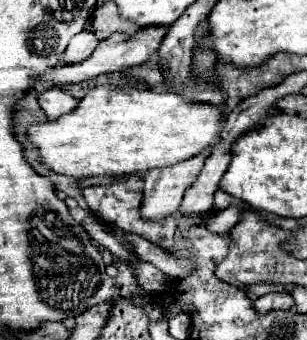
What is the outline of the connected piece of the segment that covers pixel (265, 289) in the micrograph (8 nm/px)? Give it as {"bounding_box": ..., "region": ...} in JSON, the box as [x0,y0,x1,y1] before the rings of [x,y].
{"bounding_box":[244,285,290,297],"region":[[[250,285],[250,287],[244,287],[246,293],[256,293],[258,297],[272,293],[272,291],[288,291],[288,289],[290,287],[284,287],[284,285]]]}

